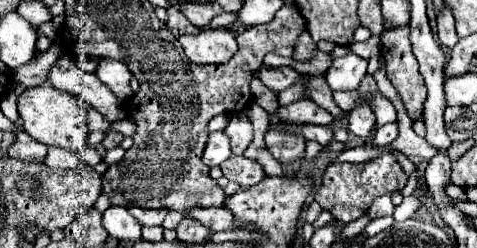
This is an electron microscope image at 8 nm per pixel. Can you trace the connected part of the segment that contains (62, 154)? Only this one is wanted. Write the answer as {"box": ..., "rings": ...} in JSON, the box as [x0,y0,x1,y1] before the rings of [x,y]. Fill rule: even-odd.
{"box":[48,147,80,169],"rings":[[[48,147],[48,165],[54,169],[70,169],[80,165],[80,153],[62,147]]]}

